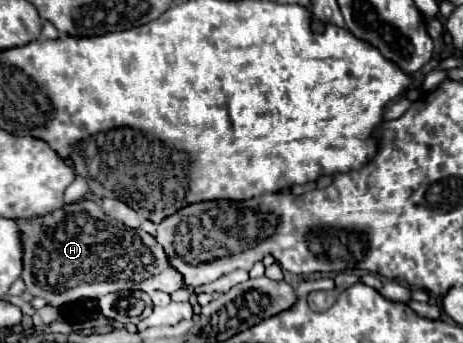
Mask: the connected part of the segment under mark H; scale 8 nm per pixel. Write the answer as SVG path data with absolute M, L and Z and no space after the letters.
M78 200L74 204L64 204L60 210L54 210L52 214L44 214L36 218L16 218L16 222L20 226L20 238L24 250L22 280L26 284L26 290L32 296L40 296L48 300L48 304L54 308L66 308L72 302L80 302L82 298L84 300L100 298L120 290L132 290L132 292L144 290L148 294L162 290L166 294L172 294L178 288L190 288L184 286L184 278L180 278L180 274L172 270L168 256L164 254L164 248L156 242L154 236L150 236L142 228L138 230L128 228L122 222L108 218L106 214L102 218L102 208L92 200Z

